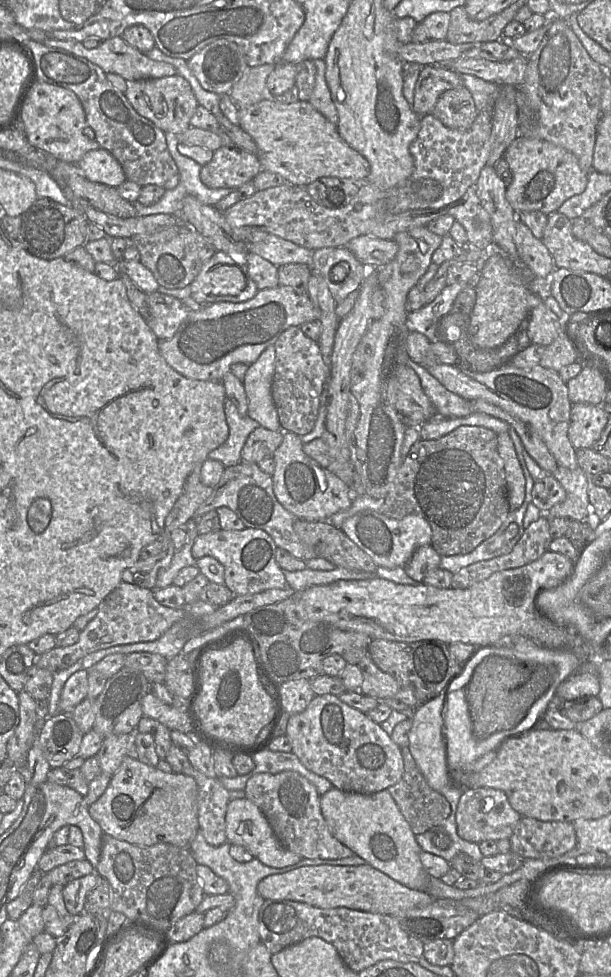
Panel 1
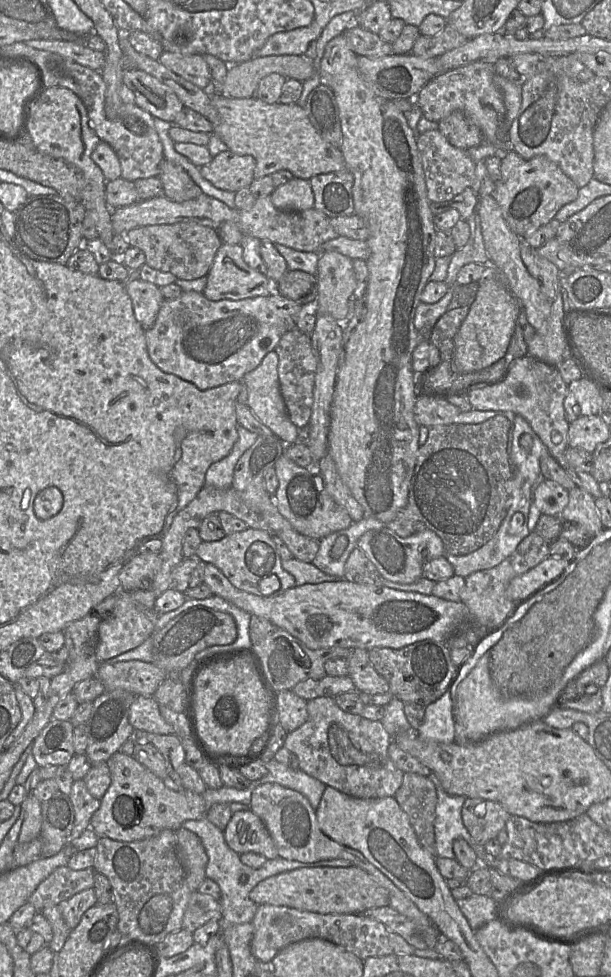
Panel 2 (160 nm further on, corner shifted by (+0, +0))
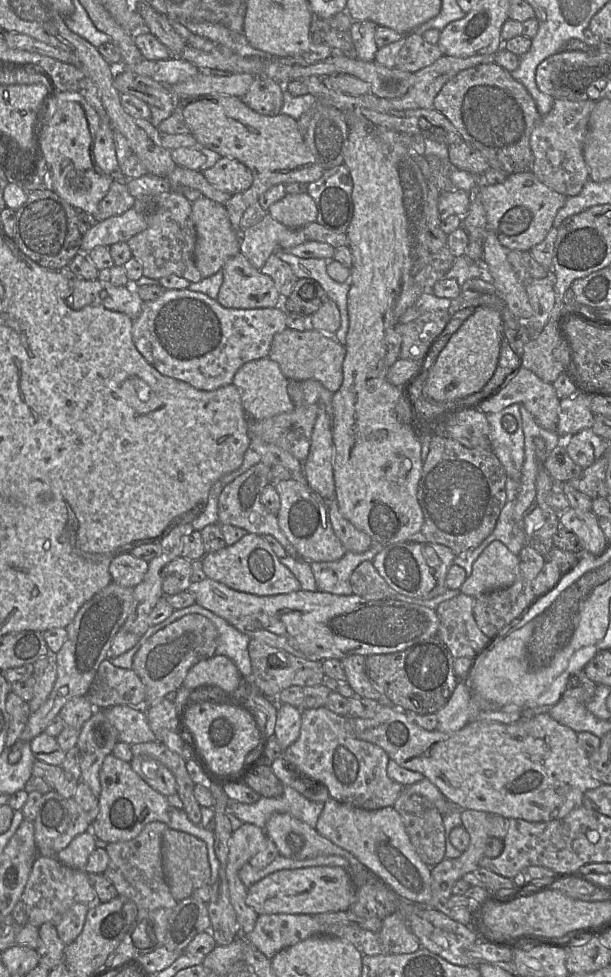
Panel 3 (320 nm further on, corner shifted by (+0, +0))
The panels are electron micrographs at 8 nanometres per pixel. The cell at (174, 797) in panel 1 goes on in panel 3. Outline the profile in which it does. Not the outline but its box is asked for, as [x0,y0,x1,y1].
[91,754,170,843]

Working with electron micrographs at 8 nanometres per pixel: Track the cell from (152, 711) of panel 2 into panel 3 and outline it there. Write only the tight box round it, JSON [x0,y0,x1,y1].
[101,705,157,745]

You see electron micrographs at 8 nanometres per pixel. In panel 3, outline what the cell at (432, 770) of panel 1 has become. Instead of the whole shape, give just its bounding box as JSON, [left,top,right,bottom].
[435,678,471,731]

